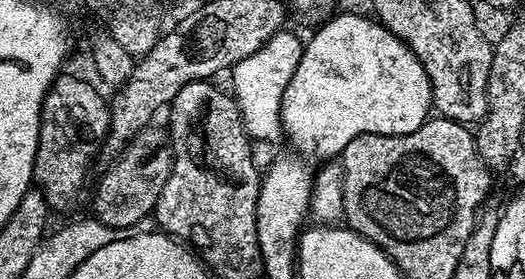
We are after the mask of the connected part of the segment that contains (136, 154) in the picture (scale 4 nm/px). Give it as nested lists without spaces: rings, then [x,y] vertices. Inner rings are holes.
[[[150,124],[138,131],[114,161],[117,163],[102,176],[93,194],[92,217],[111,228],[124,228],[152,215],[157,209],[159,192],[163,192],[167,176],[171,176],[174,153],[169,135],[162,127],[160,130],[157,124]]]

